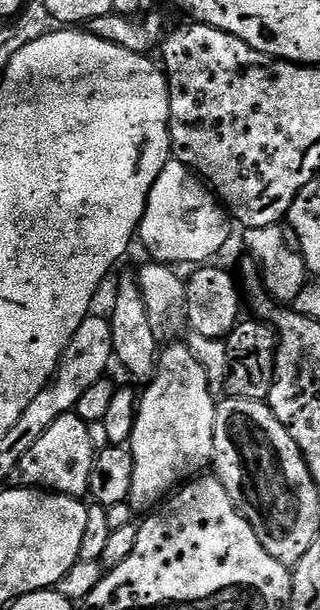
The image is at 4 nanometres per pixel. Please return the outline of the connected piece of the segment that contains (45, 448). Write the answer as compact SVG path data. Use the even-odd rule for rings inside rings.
M77 414L56 418L48 430L44 430L40 442L20 458L16 469L16 480L23 488L40 488L47 492L58 492L61 496L82 498L90 491L90 479L94 469L96 449L91 425Z

